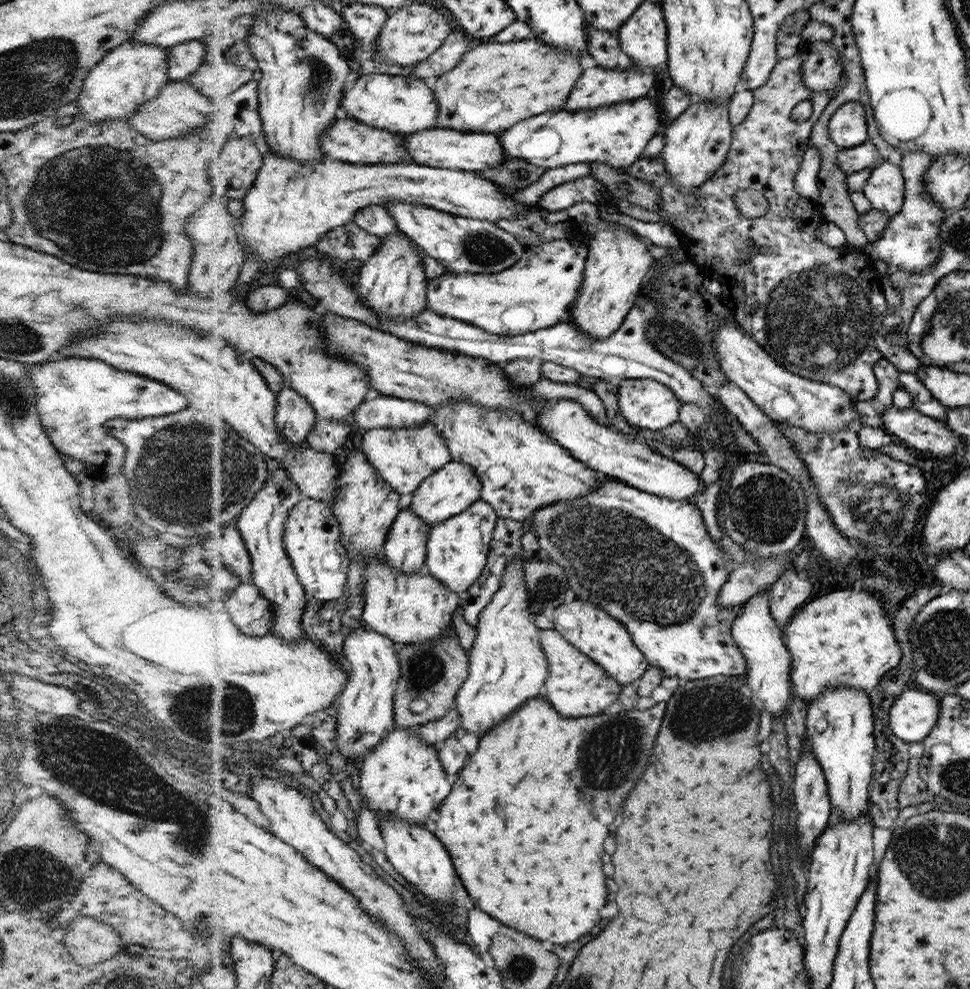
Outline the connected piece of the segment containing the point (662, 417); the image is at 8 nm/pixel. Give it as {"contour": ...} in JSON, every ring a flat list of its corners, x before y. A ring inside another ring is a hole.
{"contour":[[623,379,618,384,619,414,633,426,661,432,666,426,679,421,682,402,662,383,649,379]]}

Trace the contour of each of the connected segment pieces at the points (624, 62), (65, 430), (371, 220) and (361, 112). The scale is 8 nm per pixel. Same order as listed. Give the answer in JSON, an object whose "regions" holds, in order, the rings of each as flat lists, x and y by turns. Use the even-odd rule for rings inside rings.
{"regions":[[[586,24,588,49,597,66,612,70,628,70,633,62,622,52,617,33,602,32]],[[66,358,44,362,28,370,29,382,35,389,36,408,43,430,63,457,76,458,86,464,85,471,94,479,114,476,123,468,126,447,116,437,108,433,105,425,112,419,142,419,174,414,188,406,188,399,183,394,174,392,162,382,156,382,138,374,116,370,103,361,84,360,84,358]],[[374,204,374,206,366,206,356,214,355,221,364,230,368,230,376,236,390,236,390,234,403,234,400,223,396,221,396,217,392,215,392,211,384,205]],[[372,73,360,76,352,89,344,91,341,107,348,111,350,117,400,135,420,132,440,124,440,106,432,83,426,84,415,74,403,76]]]}

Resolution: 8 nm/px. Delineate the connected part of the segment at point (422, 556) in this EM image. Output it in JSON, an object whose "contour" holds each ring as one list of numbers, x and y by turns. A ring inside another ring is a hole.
{"contour":[[406,503,385,544,384,554,390,566,404,574,425,571,432,528,433,524,414,514,412,506]]}

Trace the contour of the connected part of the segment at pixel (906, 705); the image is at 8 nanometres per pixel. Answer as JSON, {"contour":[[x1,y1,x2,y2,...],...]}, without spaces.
{"contour":[[910,687,890,707,890,728,906,742,924,740,940,718,940,698,932,692]]}

